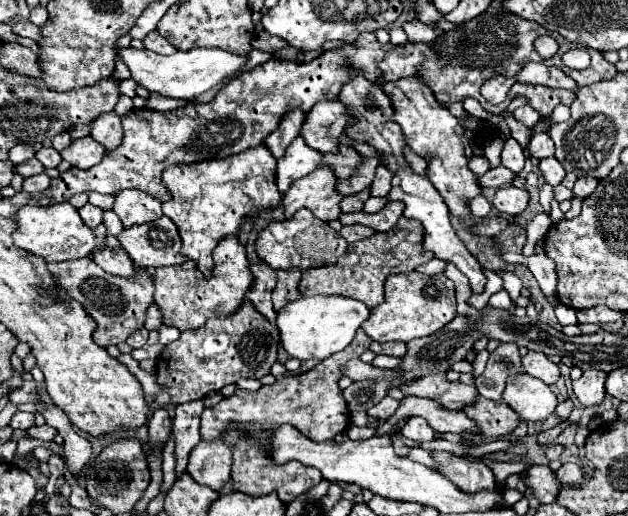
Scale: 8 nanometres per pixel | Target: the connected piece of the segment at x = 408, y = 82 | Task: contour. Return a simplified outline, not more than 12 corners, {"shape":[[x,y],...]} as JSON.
{"shape":[[420,76],[382,80],[406,144],[460,220],[482,196],[460,122]]}

